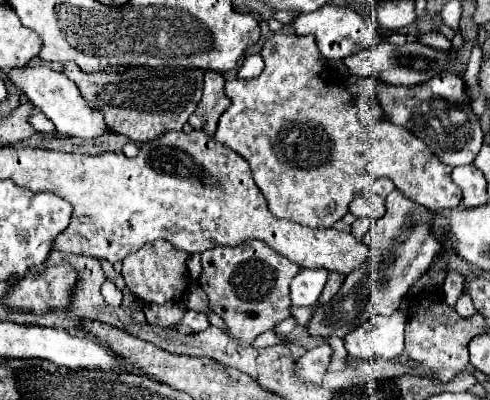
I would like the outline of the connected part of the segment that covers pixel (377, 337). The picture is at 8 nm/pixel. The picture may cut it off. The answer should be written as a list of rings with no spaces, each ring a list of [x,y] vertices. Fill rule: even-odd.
[[[401,310],[391,316],[375,316],[345,336],[345,348],[361,360],[397,360],[405,348],[405,324],[407,318]]]

